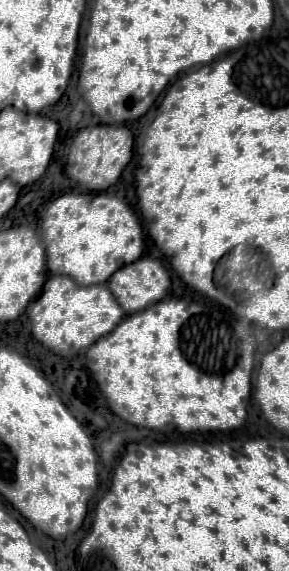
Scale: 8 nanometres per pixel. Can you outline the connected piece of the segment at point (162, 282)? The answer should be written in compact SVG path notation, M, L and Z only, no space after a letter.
M143 256L137 262L119 268L109 278L107 286L125 314L133 314L151 306L151 302L165 298L171 286L171 278L159 260Z

